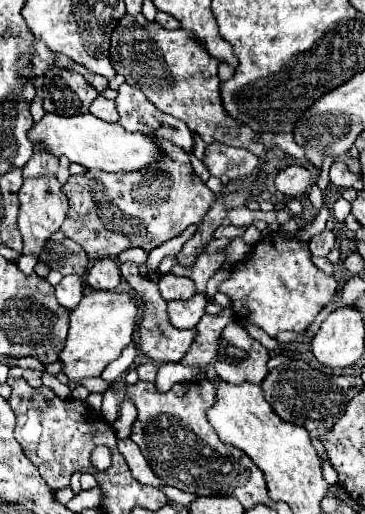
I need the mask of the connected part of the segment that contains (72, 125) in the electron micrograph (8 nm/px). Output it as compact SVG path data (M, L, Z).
M47 112L29 130L29 140L33 144L41 144L55 158L65 156L65 158L69 158L69 162L81 164L85 168L99 168L103 172L141 170L161 158L161 152L157 150L155 142L149 140L145 134L127 132L121 124L105 122L93 114L59 116L59 114Z

